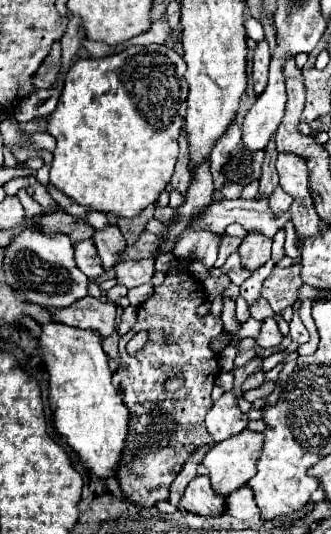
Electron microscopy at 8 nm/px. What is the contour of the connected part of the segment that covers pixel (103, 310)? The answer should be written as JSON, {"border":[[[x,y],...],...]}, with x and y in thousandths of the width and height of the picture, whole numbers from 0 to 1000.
{"border":[[[257,554],[215,573],[196,577],[148,577],[148,592],[160,603],[208,607],[251,618],[287,618],[311,633],[323,633],[347,618],[347,569],[305,566],[293,558]]]}

